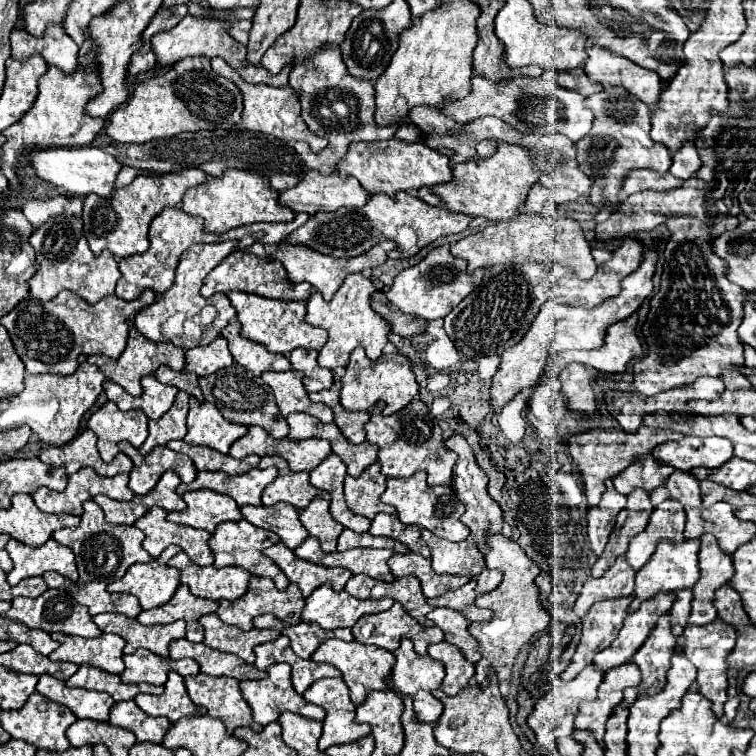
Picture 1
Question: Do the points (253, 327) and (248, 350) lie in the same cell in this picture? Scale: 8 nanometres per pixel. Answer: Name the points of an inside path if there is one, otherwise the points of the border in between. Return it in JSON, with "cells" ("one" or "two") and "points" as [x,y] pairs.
{"cells":"two","points":[[237,316],[238,321],[241,323],[240,335],[242,337],[248,338],[250,341],[254,341],[254,343],[264,345],[271,352],[287,355]]}

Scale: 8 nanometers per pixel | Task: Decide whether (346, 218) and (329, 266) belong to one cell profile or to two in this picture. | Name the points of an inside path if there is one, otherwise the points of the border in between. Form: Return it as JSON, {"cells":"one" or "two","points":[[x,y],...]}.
{"cells":"two","points":[[283,242],[289,243],[290,245],[305,245],[307,248],[313,249],[314,251],[318,251],[318,253],[322,253],[322,255],[336,257]]}

